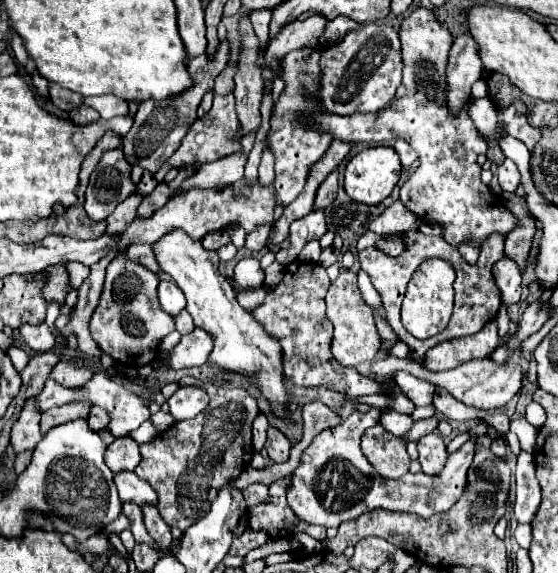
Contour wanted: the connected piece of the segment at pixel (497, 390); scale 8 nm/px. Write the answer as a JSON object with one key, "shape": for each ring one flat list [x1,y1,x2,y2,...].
{"shape":[[482,358,482,360,470,360,464,362,452,370,446,372,430,372,424,366,416,368,416,376,424,378,428,382,432,382,434,386,446,388,456,400,464,402,466,406,474,406,474,408,482,408,482,410,496,410,500,406,504,406,508,400,512,400,512,396,516,392,520,392,522,388,522,378,524,378,524,368,518,364,496,364,492,358]]}

